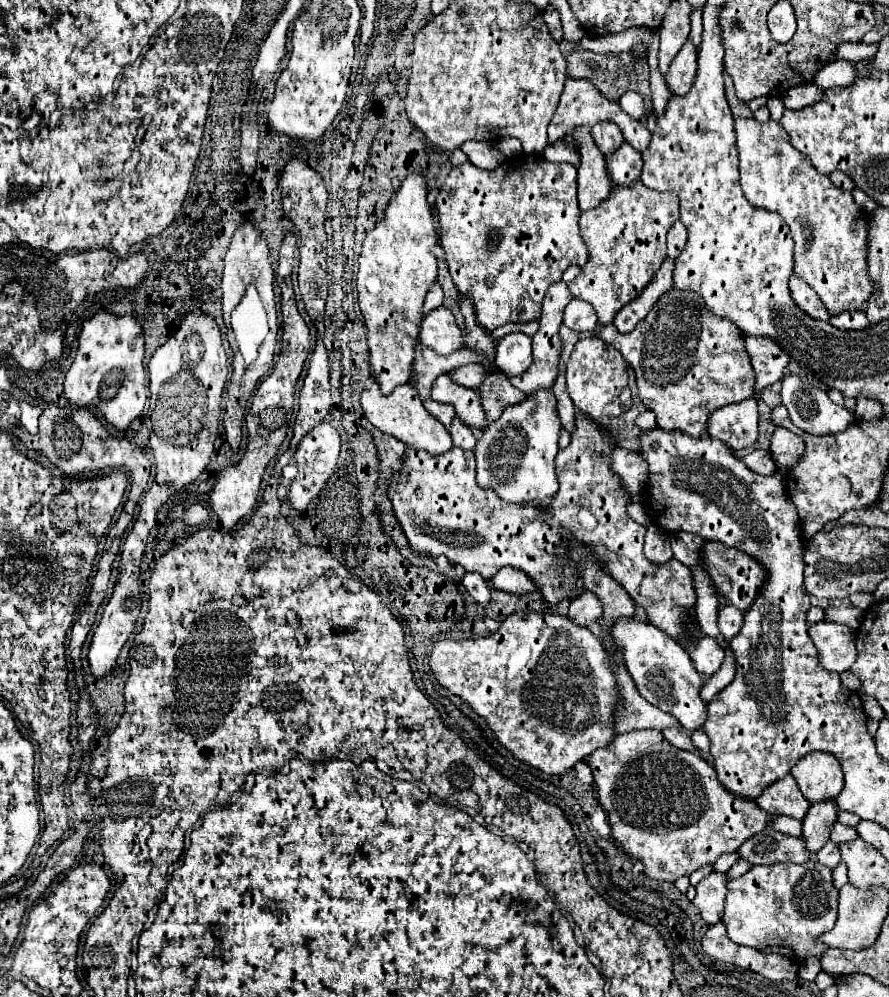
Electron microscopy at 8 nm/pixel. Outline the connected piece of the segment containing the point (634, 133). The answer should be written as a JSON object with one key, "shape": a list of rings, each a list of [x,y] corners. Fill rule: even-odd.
{"shape":[[[567,77],[567,83],[565,83],[565,89],[561,93],[561,101],[559,101],[559,107],[555,111],[555,117],[551,119],[549,123],[549,145],[561,141],[565,135],[569,135],[575,127],[591,127],[599,121],[611,121],[615,123],[619,129],[621,129],[621,135],[625,137],[625,141],[629,141],[637,151],[643,151],[643,147],[649,143],[649,131],[633,117],[629,117],[621,105],[617,101],[611,101],[611,99],[605,99],[595,87],[593,83],[589,83],[587,79],[573,79],[573,77]]]}

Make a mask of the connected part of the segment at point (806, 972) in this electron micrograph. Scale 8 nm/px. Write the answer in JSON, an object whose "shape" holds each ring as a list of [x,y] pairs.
{"shape":[[[805,959],[799,963],[799,977],[805,981],[815,981],[819,971],[821,971],[819,959]]]}

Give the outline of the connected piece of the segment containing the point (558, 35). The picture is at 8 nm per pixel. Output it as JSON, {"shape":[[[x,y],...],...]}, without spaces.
{"shape":[[[549,5],[547,9],[545,9],[545,23],[547,23],[547,27],[549,27],[549,33],[553,35],[553,39],[555,41],[561,41],[563,39],[563,31],[561,31],[561,19],[559,19],[559,11],[555,11],[555,7],[553,5]]]}

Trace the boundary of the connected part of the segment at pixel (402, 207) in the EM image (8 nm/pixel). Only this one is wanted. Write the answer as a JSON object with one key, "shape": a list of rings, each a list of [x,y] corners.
{"shape":[[[411,173],[401,189],[393,195],[385,209],[383,221],[375,225],[373,231],[367,233],[361,255],[359,255],[359,273],[357,273],[357,291],[359,291],[359,307],[367,325],[367,345],[369,345],[369,369],[383,395],[391,395],[391,391],[399,385],[409,383],[413,373],[415,345],[423,319],[423,301],[427,291],[437,279],[437,259],[431,255],[431,247],[437,243],[435,219],[431,213],[431,205],[427,203],[427,187],[425,177],[421,173]]]}

